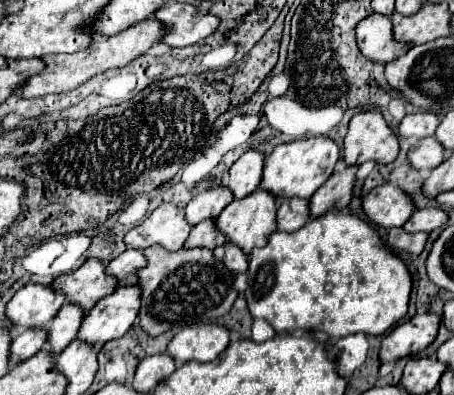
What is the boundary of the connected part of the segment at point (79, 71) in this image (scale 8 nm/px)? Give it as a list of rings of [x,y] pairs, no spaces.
[[[148,18],[144,22],[138,22],[136,26],[110,36],[106,40],[96,38],[96,42],[90,46],[90,50],[80,50],[74,54],[52,54],[52,56],[44,56],[42,60],[46,62],[46,70],[42,74],[38,74],[36,78],[28,80],[24,84],[24,90],[20,92],[24,98],[38,98],[38,96],[46,96],[46,94],[60,94],[60,92],[70,92],[74,88],[78,88],[80,84],[84,84],[86,80],[90,80],[92,76],[98,76],[106,70],[116,70],[116,68],[124,68],[128,66],[132,60],[136,60],[138,56],[146,54],[148,48],[152,48],[156,42],[160,42],[164,38],[164,34],[168,30],[164,30],[166,26],[162,22],[158,22],[156,18]]]

